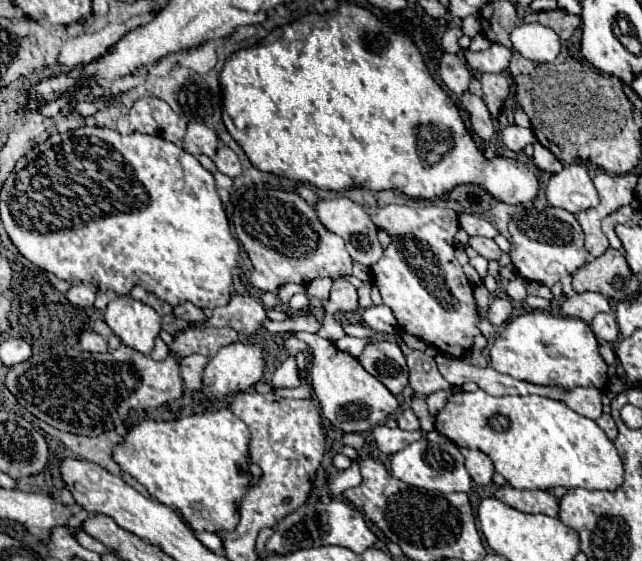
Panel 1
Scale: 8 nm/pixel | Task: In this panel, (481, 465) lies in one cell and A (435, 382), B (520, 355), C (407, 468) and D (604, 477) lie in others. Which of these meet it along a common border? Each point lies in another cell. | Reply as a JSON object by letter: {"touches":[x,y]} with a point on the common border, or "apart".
{"A":"apart","B":"apart","C":{"touches":[465,467]},"D":{"touches":[483,453]}}

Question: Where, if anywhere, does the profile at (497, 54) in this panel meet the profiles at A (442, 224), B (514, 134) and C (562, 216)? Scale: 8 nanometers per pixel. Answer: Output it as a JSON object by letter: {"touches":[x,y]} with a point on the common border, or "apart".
{"A":"apart","B":"apart","C":"apart"}

